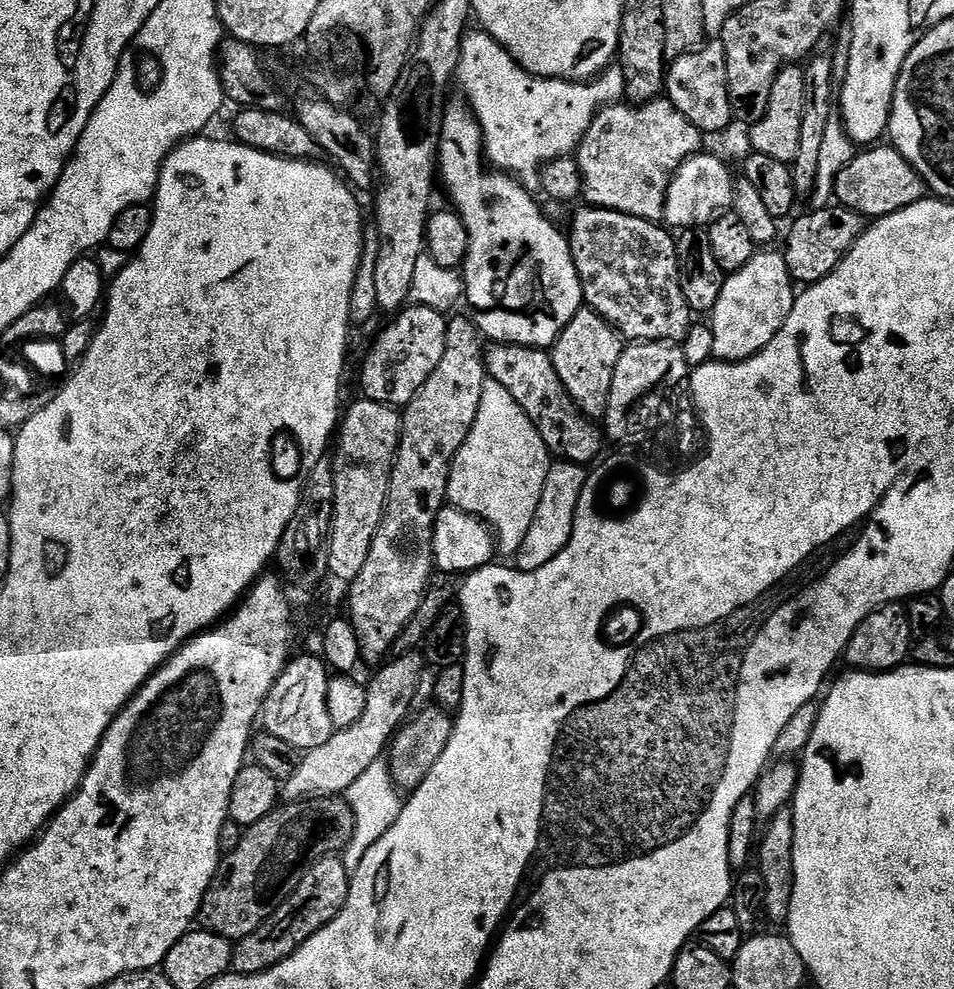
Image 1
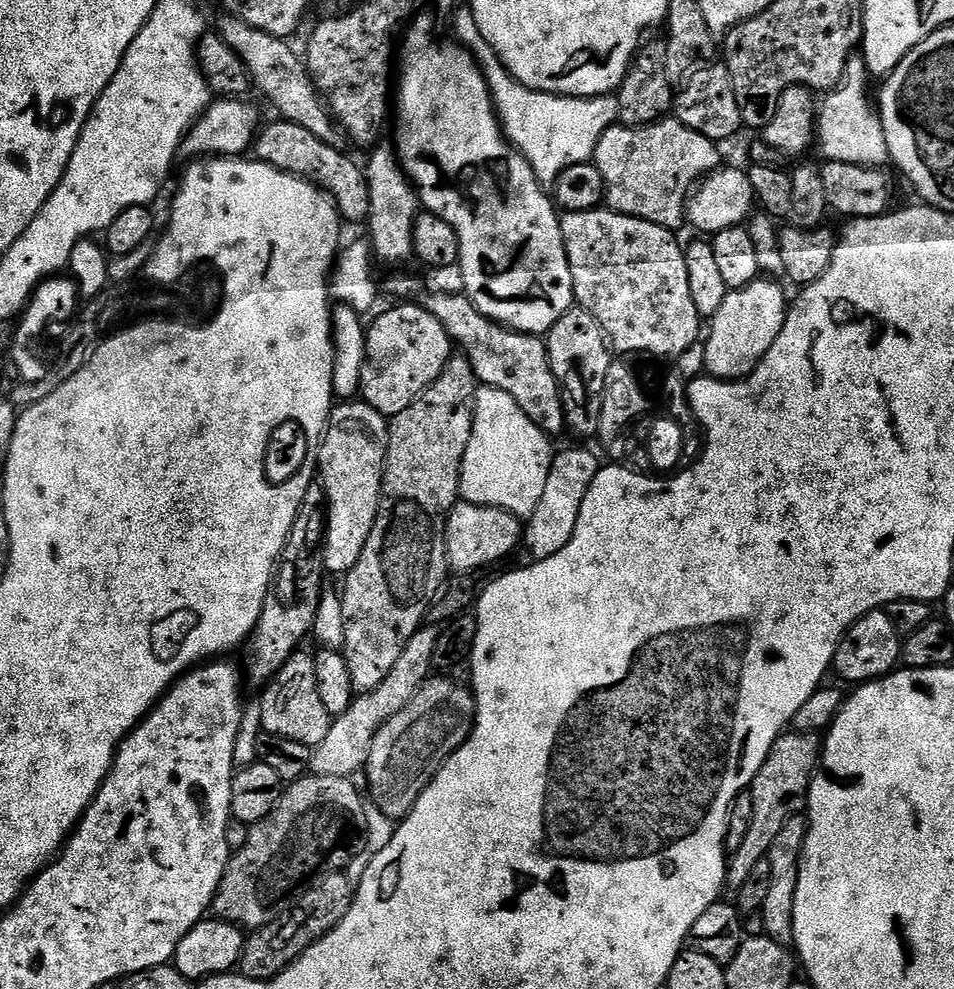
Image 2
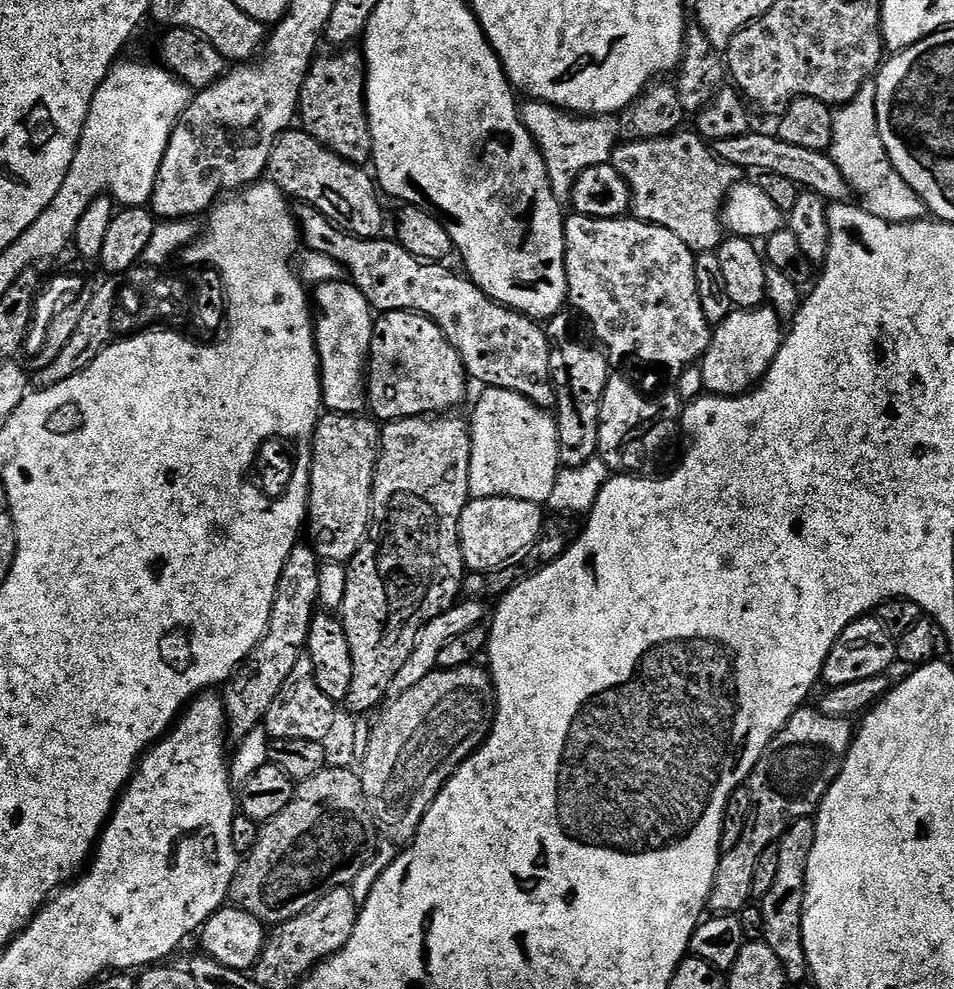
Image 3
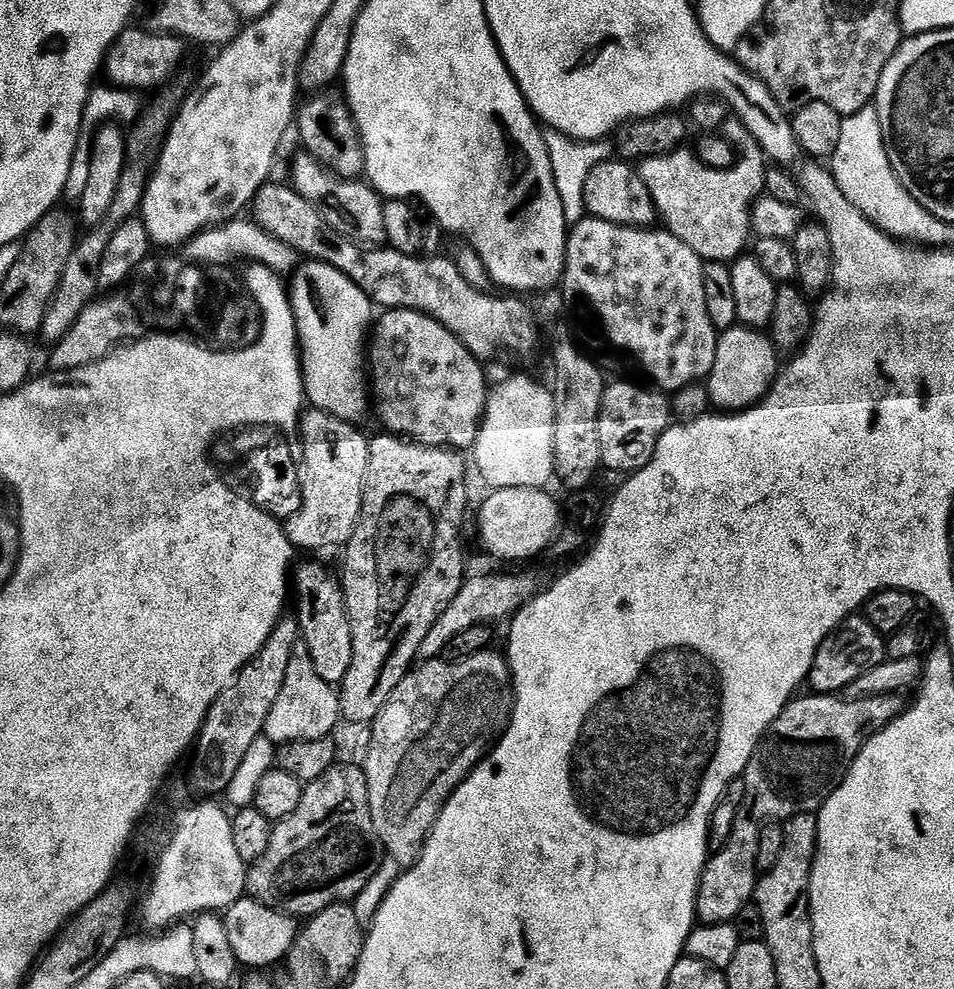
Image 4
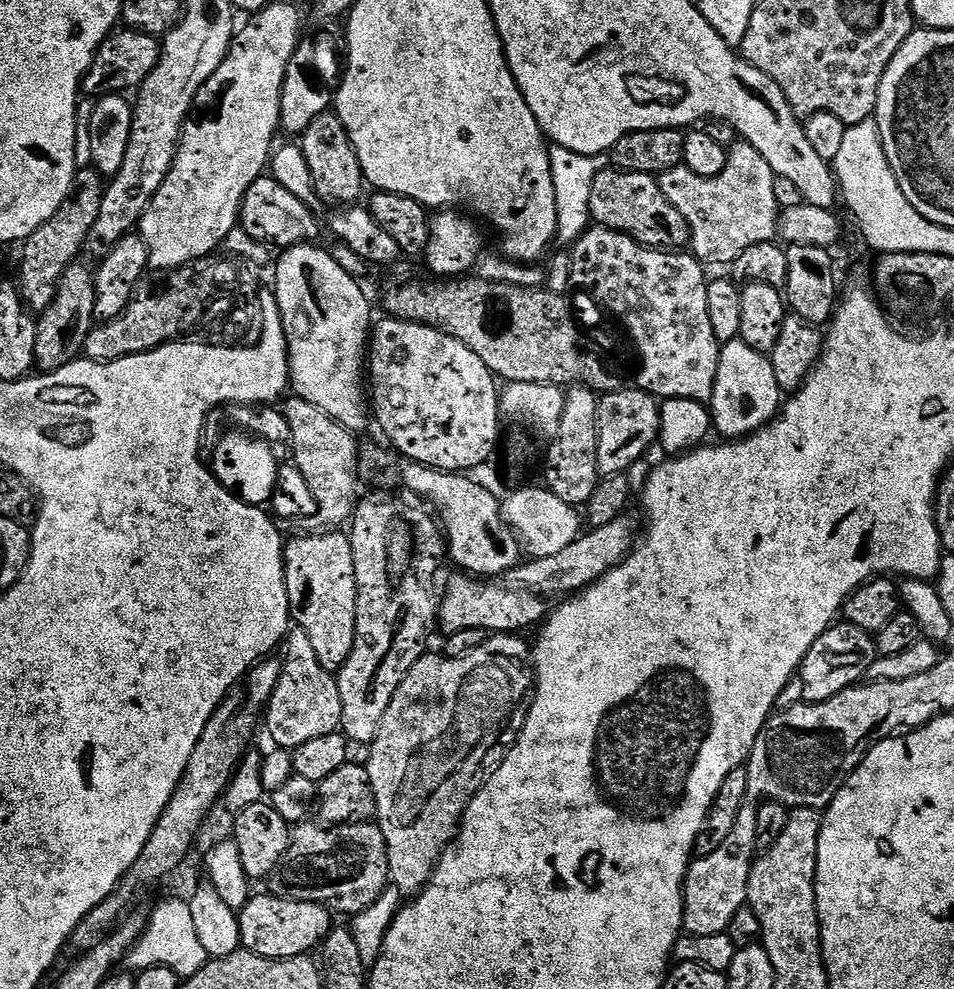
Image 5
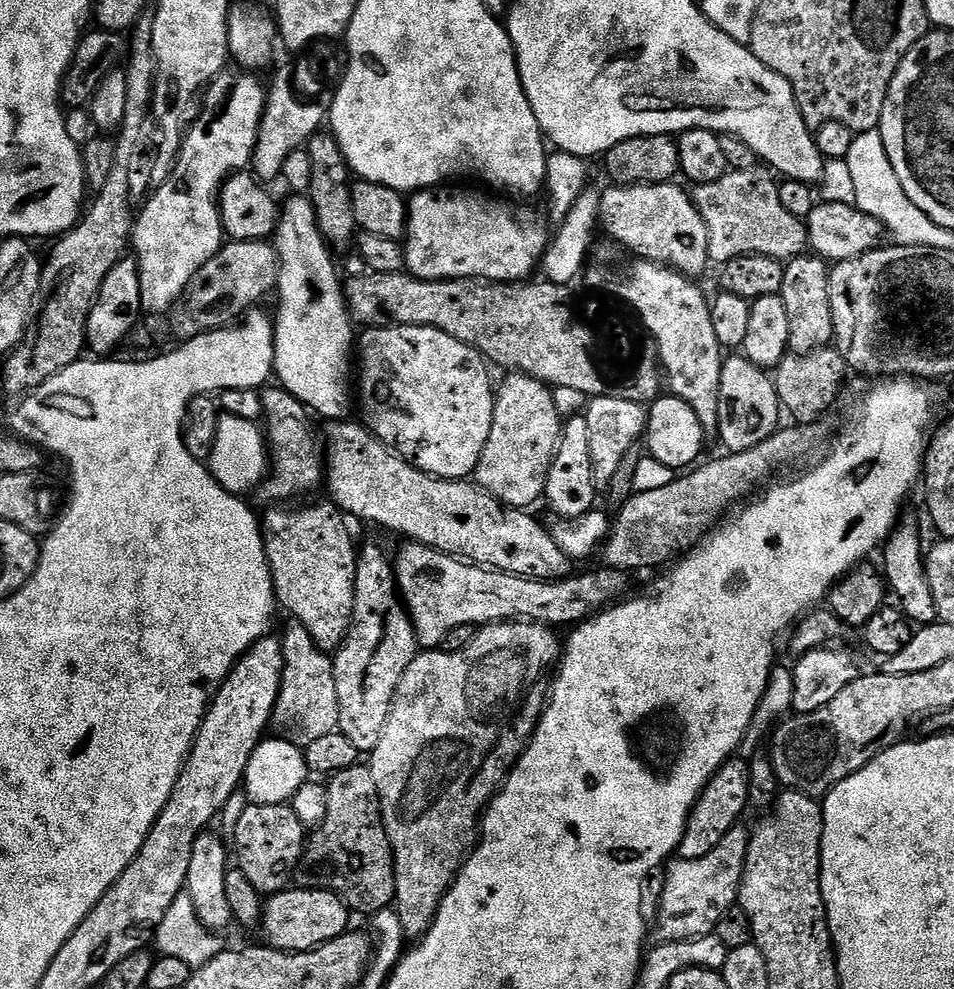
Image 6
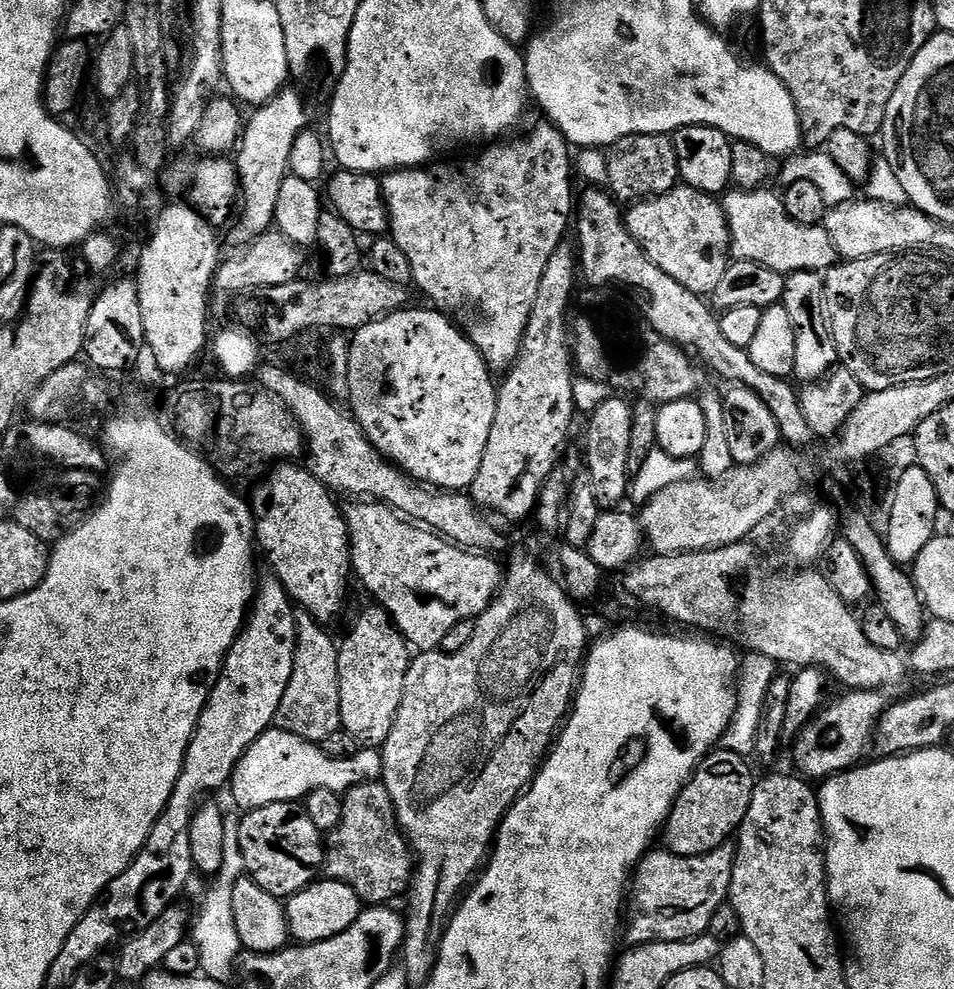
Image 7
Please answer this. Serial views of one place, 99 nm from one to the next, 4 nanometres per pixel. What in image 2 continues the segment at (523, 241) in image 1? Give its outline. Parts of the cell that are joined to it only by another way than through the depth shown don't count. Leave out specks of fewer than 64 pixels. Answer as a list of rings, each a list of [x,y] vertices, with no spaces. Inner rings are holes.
[[[412,28],[408,37],[404,40],[404,65],[398,68],[398,83],[394,88],[394,124],[396,120],[396,140],[394,147],[398,157],[398,163],[405,176],[420,197],[420,203],[425,209],[438,218],[450,222],[454,226],[454,234],[458,234],[458,246],[460,247],[459,269],[464,279],[464,292],[470,298],[470,302],[486,318],[490,318],[496,324],[504,328],[513,328],[516,332],[525,332],[528,336],[543,337],[574,306],[576,295],[574,294],[574,282],[570,278],[570,266],[566,258],[566,246],[562,242],[562,230],[560,229],[561,213],[558,211],[553,197],[536,181],[534,170],[530,162],[526,162],[524,155],[508,142],[504,135],[504,129],[500,127],[500,117],[496,115],[496,101],[492,98],[492,87],[488,84],[488,78],[484,75],[484,69],[480,67],[479,60],[459,43],[439,44],[432,40],[432,36],[424,28]]]

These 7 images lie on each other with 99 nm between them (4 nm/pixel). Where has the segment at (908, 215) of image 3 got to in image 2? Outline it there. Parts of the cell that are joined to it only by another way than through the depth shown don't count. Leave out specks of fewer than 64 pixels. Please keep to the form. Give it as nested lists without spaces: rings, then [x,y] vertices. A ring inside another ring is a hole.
[[[854,54],[848,60],[840,85],[823,97],[818,108],[818,148],[820,144],[821,150],[824,151],[823,159],[825,161],[837,160],[847,164],[857,164],[863,168],[878,169],[883,169],[889,163],[884,127],[873,101],[872,104],[868,101],[868,83],[870,83],[870,77],[864,57],[860,54]]]

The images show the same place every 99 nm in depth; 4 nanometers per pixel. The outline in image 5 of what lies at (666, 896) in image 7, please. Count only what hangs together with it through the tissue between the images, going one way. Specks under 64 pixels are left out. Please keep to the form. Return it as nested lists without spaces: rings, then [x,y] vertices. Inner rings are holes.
[[[751,823],[736,825],[726,842],[709,856],[696,856],[684,875],[684,927],[690,936],[713,936],[728,931],[731,919],[748,903],[748,883],[754,863],[753,853],[748,853],[754,844],[754,828]]]

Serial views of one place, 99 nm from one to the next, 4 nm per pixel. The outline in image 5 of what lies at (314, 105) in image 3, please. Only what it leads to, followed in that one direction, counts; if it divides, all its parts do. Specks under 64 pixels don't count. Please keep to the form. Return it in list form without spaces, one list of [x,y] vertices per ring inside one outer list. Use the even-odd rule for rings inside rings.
[[[329,110],[318,114],[310,126],[299,137],[298,145],[305,155],[306,165],[310,168],[313,190],[321,201],[332,206],[352,206],[366,189],[364,171],[358,162],[358,154],[350,142],[350,134],[335,111]]]

